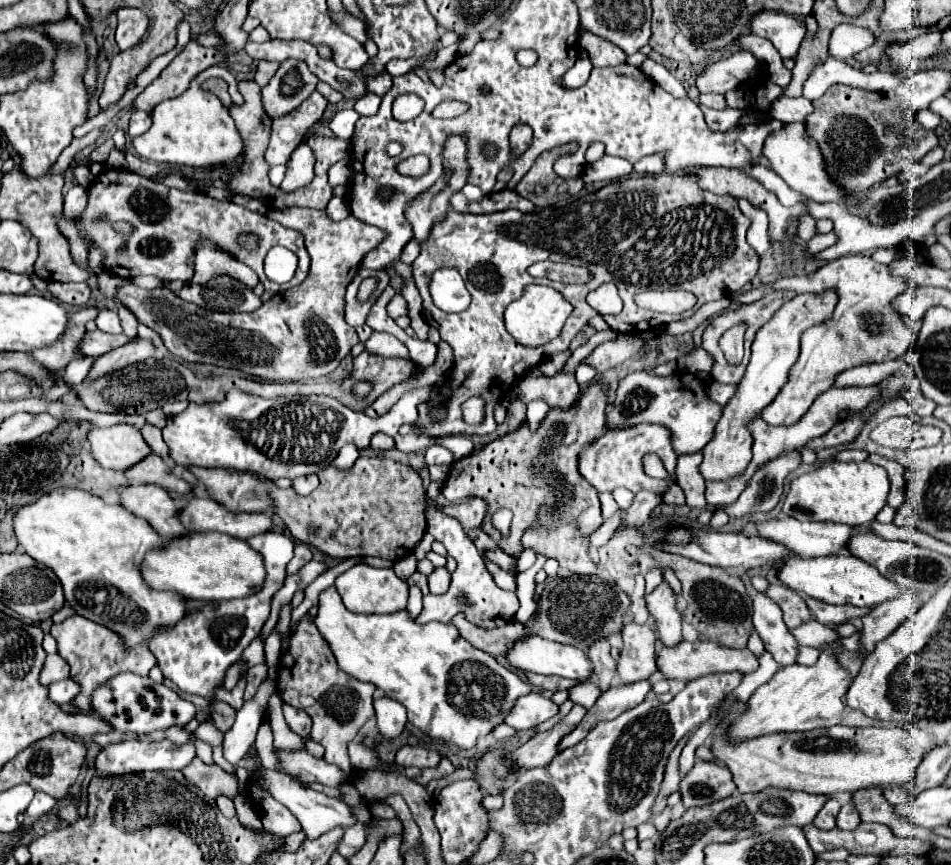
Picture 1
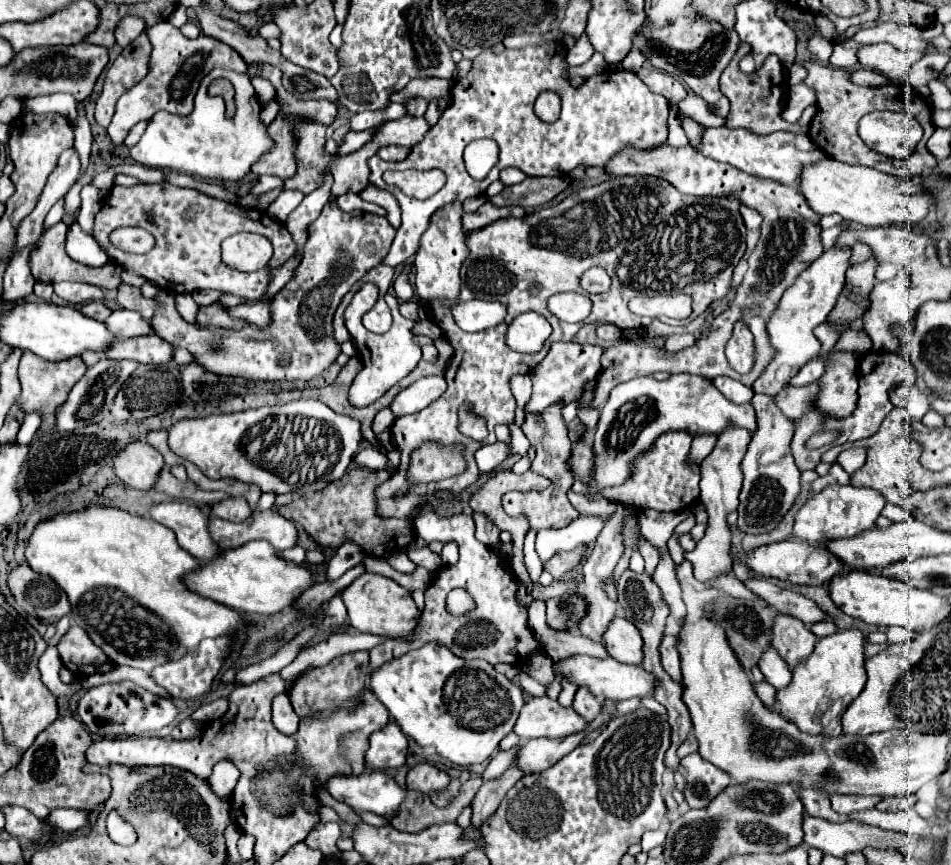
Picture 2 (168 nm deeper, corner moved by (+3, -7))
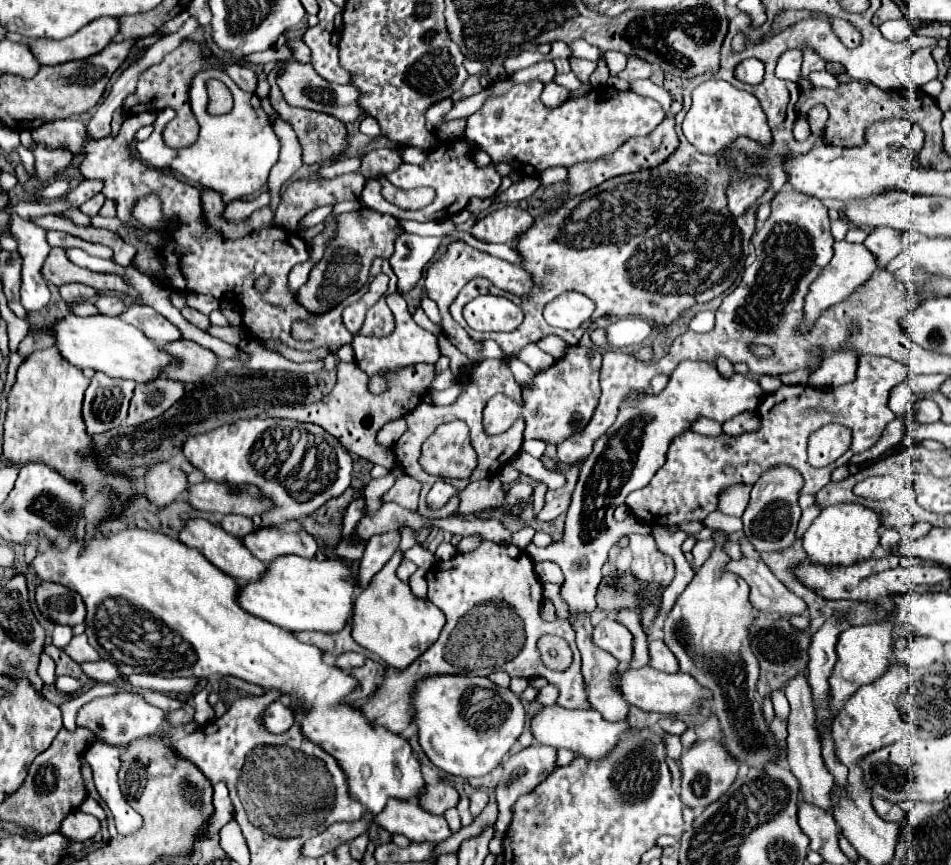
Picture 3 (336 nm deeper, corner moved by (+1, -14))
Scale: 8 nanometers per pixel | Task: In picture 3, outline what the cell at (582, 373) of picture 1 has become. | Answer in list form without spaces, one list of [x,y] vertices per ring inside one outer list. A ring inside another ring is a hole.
[[[533,439],[524,440],[521,448],[524,451],[527,451],[527,453],[529,453],[531,456],[539,458],[544,454],[546,446],[547,445],[543,441]]]

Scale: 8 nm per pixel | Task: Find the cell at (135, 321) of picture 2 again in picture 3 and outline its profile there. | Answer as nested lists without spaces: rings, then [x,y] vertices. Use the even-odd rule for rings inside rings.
[[[135,303],[133,307],[125,309],[119,315],[119,319],[143,331],[145,337],[153,339],[155,343],[171,343],[171,341],[181,339],[179,329],[173,327],[161,313],[157,313],[153,307],[147,307],[147,305]]]

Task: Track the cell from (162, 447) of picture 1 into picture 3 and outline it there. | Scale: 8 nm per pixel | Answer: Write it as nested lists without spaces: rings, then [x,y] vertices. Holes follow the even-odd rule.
[[[225,515],[221,521],[221,527],[227,533],[231,533],[233,537],[243,537],[255,529],[253,521],[249,517],[243,517],[243,515]]]

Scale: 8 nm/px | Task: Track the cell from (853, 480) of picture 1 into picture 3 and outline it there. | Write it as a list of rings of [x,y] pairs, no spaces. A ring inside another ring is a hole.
[[[839,503],[829,505],[821,515],[809,525],[803,535],[803,549],[807,557],[821,565],[851,565],[861,559],[869,559],[879,545],[881,517],[877,511],[863,507],[859,503]]]

